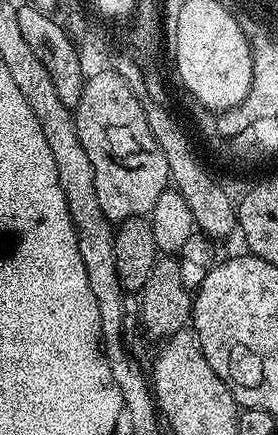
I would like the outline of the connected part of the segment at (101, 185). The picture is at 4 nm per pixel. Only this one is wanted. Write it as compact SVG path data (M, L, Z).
M115 73L90 74L79 97L79 105L75 108L75 118L79 141L83 141L83 150L91 161L91 169L95 169L95 197L99 197L99 209L103 209L114 225L148 216L153 210L153 202L167 190L167 172L164 155L158 146L153 146L147 117L139 109L135 95Z

